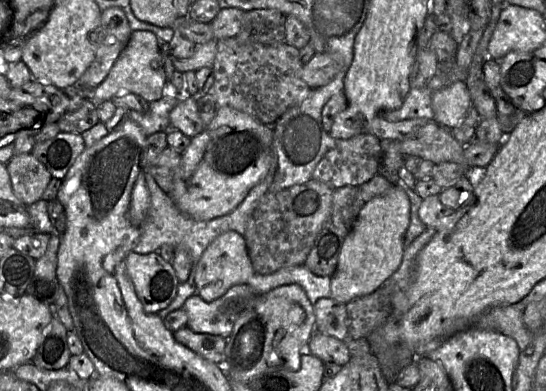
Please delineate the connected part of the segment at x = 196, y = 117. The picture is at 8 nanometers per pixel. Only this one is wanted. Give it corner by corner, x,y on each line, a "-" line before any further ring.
183,96
169,114
170,128
179,130
190,139
200,134
205,126
200,118
197,99

